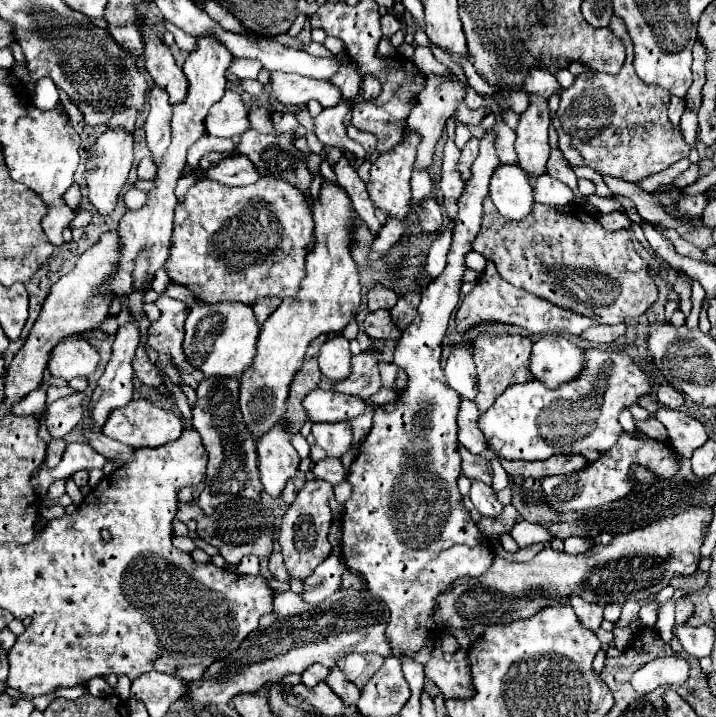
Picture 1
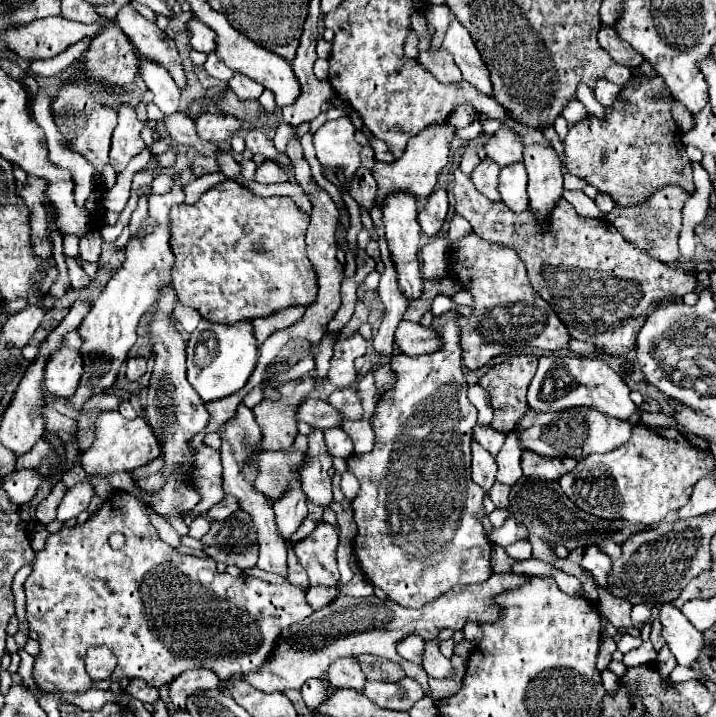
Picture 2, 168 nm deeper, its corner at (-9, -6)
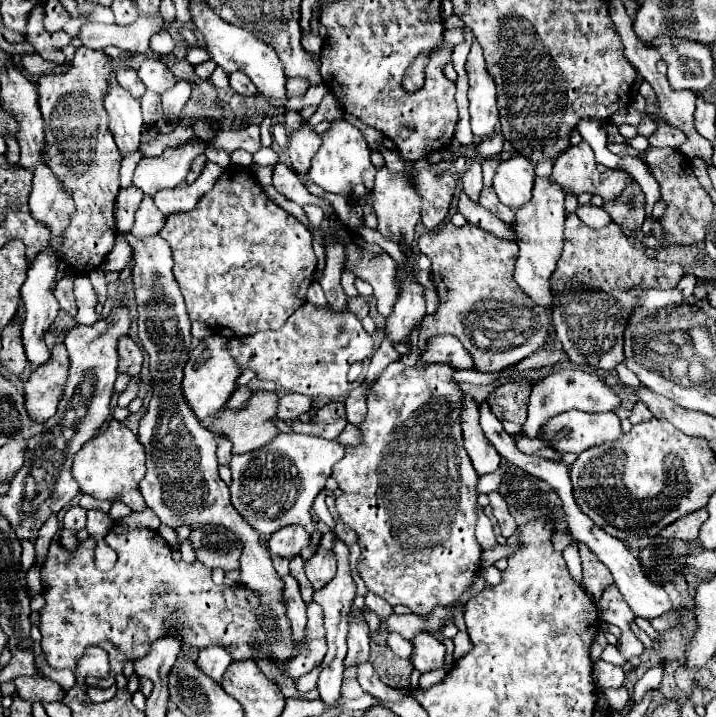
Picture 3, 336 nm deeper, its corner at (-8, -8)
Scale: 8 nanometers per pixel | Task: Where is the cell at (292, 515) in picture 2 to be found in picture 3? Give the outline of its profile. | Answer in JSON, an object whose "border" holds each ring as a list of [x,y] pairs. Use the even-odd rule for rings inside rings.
{"border":[[[289,524],[289,528],[279,528],[277,532],[273,532],[273,536],[269,536],[269,550],[285,558],[299,554],[301,548],[307,544],[309,544],[309,534],[297,524]]]}

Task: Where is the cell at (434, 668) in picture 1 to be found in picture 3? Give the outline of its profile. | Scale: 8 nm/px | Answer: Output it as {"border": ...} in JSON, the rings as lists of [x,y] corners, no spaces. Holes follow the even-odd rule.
{"border":[[[417,634],[413,640],[415,656],[411,656],[413,666],[419,672],[431,672],[437,668],[443,668],[445,662],[445,646],[441,640],[437,640],[433,634]]]}

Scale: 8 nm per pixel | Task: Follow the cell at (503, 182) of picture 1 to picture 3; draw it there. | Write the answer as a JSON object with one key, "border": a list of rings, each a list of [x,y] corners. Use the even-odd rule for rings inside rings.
{"border":[[[515,156],[499,164],[497,174],[493,178],[493,188],[501,204],[509,206],[511,210],[517,210],[531,200],[533,178],[533,164],[523,156]]]}

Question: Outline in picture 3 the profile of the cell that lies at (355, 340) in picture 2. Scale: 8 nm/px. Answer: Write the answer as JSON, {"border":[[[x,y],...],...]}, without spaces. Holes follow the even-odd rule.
{"border":[[[305,302],[283,328],[257,332],[243,340],[233,338],[229,340],[229,350],[243,370],[253,368],[257,376],[279,382],[291,392],[333,400],[349,392],[347,370],[353,362],[371,358],[373,340],[351,312],[333,314],[327,306],[315,308]]]}

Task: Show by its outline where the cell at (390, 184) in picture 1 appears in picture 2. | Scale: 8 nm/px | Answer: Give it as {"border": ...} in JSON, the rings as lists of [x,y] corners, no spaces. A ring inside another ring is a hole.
{"border":[[[390,194],[390,198],[386,198],[386,206],[384,206],[386,242],[388,242],[390,258],[392,258],[394,268],[396,268],[398,288],[400,288],[402,296],[408,302],[420,298],[422,290],[424,290],[424,278],[422,278],[420,260],[418,260],[418,252],[420,252],[420,224],[416,220],[416,216],[418,216],[416,198],[410,198],[410,194]]]}

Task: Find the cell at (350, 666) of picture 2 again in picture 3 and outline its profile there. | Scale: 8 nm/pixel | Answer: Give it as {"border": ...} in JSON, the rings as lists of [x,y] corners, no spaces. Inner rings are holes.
{"border":[[[353,620],[347,634],[347,656],[345,656],[345,668],[359,666],[369,660],[369,628],[365,622]]]}

